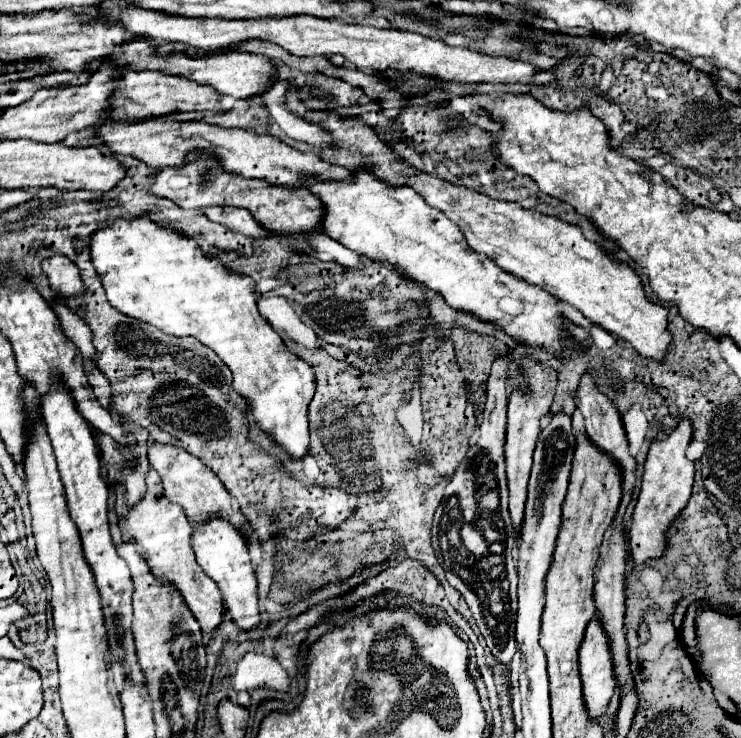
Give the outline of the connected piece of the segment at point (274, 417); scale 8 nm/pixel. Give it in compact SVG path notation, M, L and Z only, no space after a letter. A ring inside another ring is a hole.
M148 218L136 220L116 220L114 226L100 228L92 234L92 264L102 280L108 300L114 308L126 316L148 322L162 332L174 336L192 336L204 346L212 348L220 360L234 374L234 390L240 392L252 406L254 420L260 428L270 432L270 436L294 458L302 458L308 452L308 404L316 392L314 370L304 360L294 356L274 332L274 328L260 316L254 294L254 280L228 270L218 258L206 256L200 246L170 228L158 226Z

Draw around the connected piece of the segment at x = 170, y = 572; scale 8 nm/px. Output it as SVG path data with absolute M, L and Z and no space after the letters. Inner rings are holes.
M153 469L146 474L144 496L130 510L127 510L124 494L124 489L116 486L116 514L124 542L140 544L140 554L148 562L152 574L162 582L172 584L182 594L186 606L196 616L202 634L206 638L214 638L218 626L222 624L226 606L216 582L210 580L196 564L196 556L192 550L192 528L184 516L184 510L178 504L172 504L168 498L164 498L161 480Z

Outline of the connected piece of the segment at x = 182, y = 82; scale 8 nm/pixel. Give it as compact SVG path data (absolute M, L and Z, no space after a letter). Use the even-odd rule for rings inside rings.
M124 70L120 78L120 90L118 90L118 96L112 98L112 106L114 106L114 114L112 114L114 120L122 120L122 118L142 120L152 116L158 118L174 112L194 112L194 110L226 112L226 108L220 104L220 94L212 86L202 86L188 78L170 76L170 74L152 72L152 70L144 70L144 72Z

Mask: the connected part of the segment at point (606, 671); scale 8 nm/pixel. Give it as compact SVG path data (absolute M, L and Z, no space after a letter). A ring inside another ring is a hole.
M594 616L586 628L584 644L580 646L580 676L588 714L598 720L616 690L610 642L600 616Z

